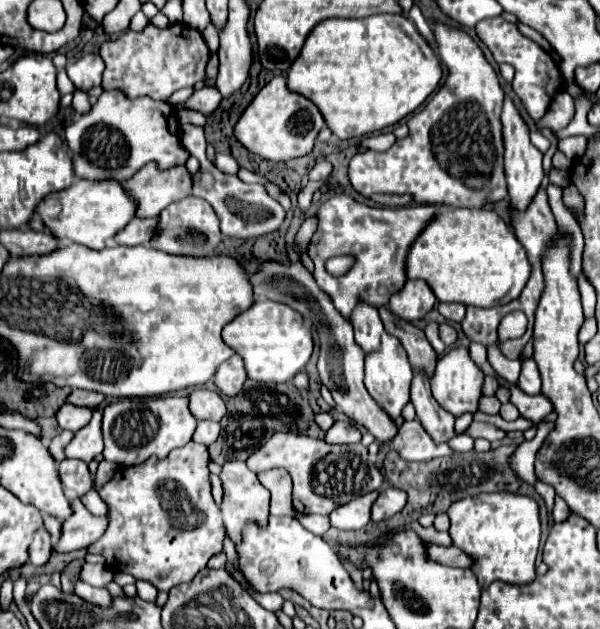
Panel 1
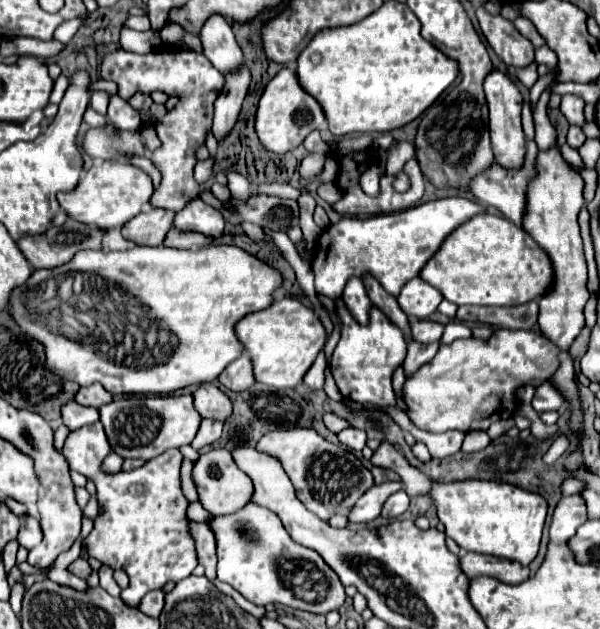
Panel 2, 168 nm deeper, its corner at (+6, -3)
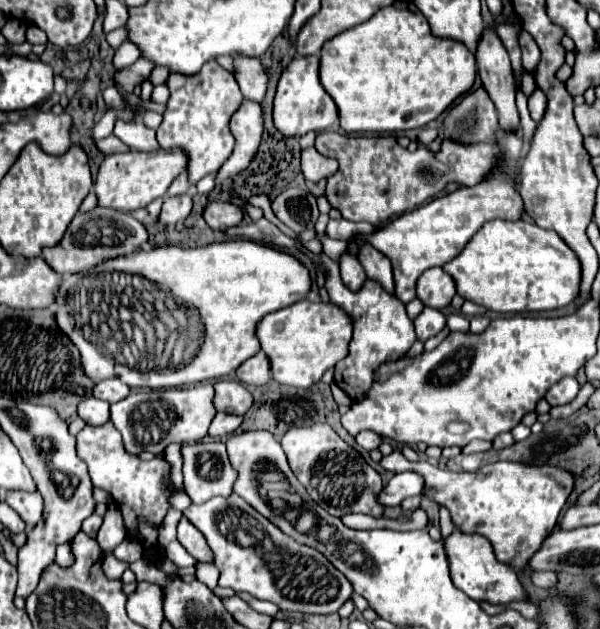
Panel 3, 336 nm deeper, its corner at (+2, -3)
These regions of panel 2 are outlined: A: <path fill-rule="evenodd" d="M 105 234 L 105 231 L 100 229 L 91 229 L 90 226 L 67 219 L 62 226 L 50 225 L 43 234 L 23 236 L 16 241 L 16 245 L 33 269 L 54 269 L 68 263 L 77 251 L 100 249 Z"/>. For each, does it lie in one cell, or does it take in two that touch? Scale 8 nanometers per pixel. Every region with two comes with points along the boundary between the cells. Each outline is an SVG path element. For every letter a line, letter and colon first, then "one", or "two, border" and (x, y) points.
A: one

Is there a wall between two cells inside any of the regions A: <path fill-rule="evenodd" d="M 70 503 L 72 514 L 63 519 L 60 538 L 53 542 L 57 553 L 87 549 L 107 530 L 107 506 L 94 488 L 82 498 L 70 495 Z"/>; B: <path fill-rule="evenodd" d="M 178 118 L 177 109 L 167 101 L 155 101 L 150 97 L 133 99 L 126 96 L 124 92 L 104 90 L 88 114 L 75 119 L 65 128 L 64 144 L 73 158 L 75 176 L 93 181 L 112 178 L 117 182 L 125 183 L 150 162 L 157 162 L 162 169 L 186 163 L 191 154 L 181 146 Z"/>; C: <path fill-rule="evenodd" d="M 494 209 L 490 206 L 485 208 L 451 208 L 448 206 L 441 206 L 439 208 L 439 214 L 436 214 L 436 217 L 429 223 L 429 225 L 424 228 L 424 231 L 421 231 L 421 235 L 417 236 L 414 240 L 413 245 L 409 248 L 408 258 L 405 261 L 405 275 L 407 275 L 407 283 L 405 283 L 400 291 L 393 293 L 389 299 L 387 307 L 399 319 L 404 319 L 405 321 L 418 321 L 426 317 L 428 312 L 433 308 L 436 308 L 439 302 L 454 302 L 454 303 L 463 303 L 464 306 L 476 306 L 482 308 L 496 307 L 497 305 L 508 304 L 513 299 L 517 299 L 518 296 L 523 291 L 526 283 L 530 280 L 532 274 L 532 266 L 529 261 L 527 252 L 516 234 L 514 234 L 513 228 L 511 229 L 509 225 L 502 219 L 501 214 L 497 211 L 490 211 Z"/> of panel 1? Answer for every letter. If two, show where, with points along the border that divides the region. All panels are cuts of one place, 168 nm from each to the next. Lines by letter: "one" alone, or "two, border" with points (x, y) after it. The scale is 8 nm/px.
A: two, border (80, 498), (79, 500), (83, 506), (91, 514), (104, 516)
B: one
C: two, border (407, 279), (421, 278), (439, 301)

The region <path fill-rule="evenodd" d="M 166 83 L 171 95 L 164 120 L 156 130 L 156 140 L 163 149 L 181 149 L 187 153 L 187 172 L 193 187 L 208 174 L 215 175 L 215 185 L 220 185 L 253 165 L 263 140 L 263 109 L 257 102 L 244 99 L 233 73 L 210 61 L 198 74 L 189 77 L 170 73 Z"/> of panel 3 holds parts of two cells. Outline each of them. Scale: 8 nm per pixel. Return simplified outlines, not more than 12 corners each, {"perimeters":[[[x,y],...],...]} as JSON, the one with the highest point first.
{"perimeters":[[[216,61],[170,73],[156,130],[163,149],[188,156],[188,177],[232,154],[233,114],[245,100]],[[245,99],[233,114],[235,146],[215,185],[249,169],[263,140],[262,111]]]}

